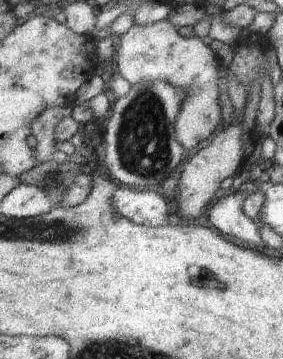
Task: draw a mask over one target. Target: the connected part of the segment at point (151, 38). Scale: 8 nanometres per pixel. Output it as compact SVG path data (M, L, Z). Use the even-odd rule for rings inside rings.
M165 19L147 26L135 25L122 35L114 37L117 64L122 78L131 85L136 82L162 80L188 92L182 114L178 116L176 132L186 150L198 148L203 140L209 140L221 120L219 106L218 56L201 38L186 38L177 32L176 26Z

